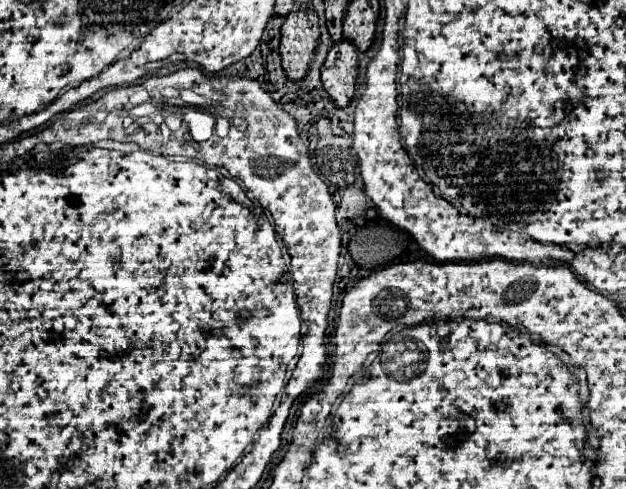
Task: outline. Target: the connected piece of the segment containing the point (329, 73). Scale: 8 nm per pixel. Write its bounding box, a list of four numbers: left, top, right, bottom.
[321,39,357,107]

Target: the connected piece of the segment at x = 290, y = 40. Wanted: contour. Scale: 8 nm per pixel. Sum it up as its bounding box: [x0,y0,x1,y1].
[279,11,319,79]

